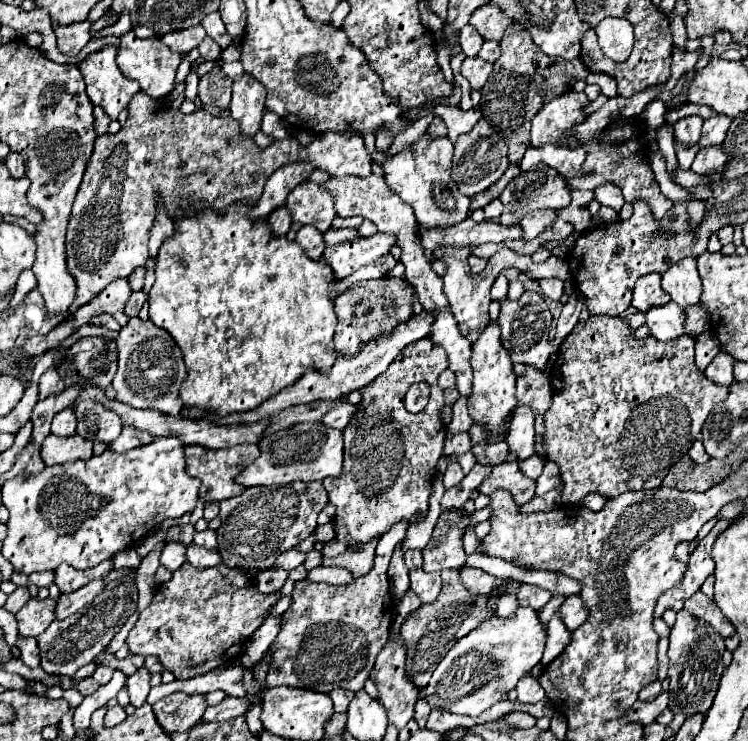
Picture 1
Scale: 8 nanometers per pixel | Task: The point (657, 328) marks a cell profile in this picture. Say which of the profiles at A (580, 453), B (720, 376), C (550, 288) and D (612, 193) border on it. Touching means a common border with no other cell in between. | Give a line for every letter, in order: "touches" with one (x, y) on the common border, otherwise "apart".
A: touches (668, 340)
B: apart
C: apart
D: apart

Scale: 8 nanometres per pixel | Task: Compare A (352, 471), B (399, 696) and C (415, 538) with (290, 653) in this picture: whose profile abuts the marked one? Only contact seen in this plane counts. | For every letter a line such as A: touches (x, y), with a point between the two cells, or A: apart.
A: touches (395, 523)
B: touches (376, 657)
C: touches (405, 535)

